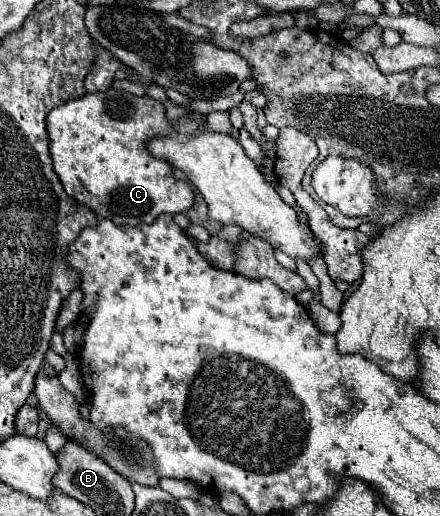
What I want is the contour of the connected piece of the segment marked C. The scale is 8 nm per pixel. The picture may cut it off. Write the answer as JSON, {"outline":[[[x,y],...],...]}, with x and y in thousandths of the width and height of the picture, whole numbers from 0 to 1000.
{"outline":[[[248,171],[243,178],[193,182],[175,194],[148,198],[134,209],[120,209],[107,225],[107,267],[111,295],[120,310],[125,337],[134,341],[152,380],[202,399],[216,419],[248,422],[261,434],[311,438],[320,430],[348,430],[366,415],[420,411],[439,399],[439,364],[425,353],[393,345],[389,322],[348,306],[330,291],[339,264],[380,260],[384,236],[375,229],[375,209],[366,198],[339,186],[298,186],[293,178]]]}

